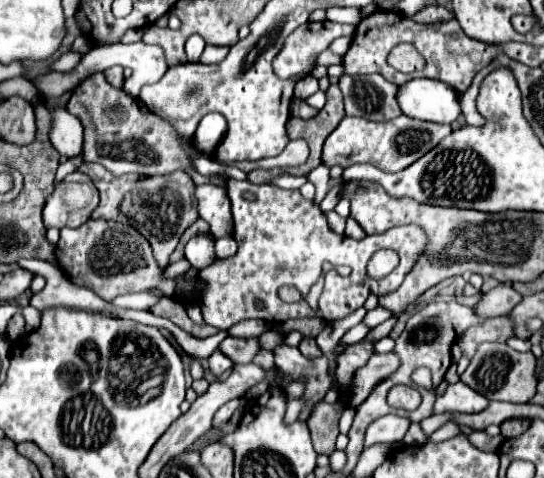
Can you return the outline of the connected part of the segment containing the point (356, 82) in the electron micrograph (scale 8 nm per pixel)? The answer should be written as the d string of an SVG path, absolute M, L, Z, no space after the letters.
M342 75L340 89L344 93L346 115L356 115L368 121L390 121L402 115L396 101L398 85L382 75Z

